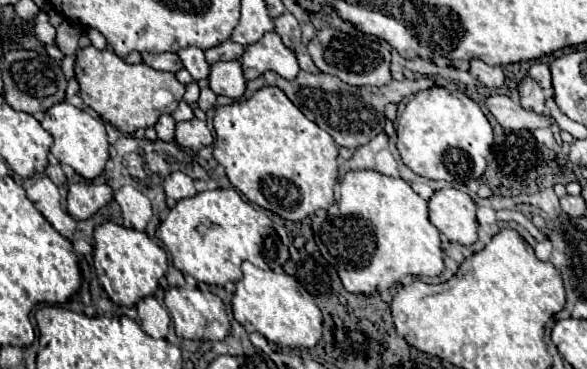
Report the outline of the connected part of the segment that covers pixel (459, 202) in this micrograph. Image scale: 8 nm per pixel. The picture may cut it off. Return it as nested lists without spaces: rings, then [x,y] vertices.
[[[443,188],[435,192],[429,200],[429,220],[439,228],[451,242],[471,246],[477,240],[477,204],[469,194]]]

